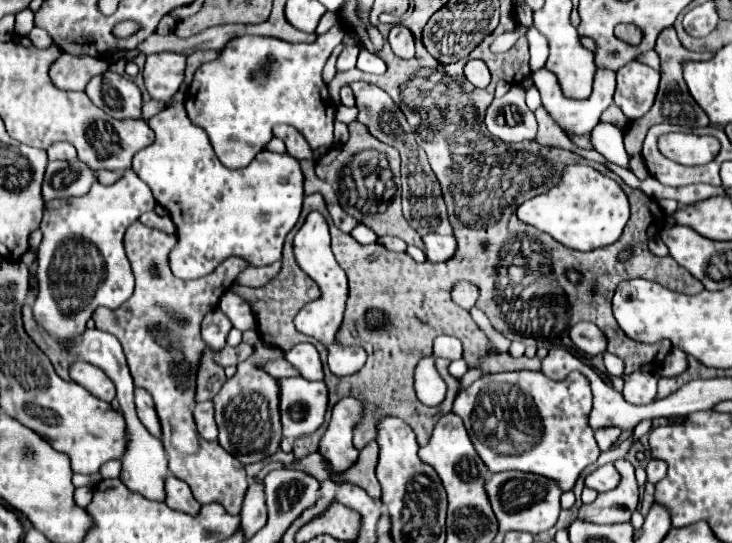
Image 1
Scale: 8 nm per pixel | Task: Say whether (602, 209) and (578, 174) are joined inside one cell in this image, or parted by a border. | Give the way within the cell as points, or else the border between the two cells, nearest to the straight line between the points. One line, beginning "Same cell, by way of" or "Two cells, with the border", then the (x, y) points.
Same cell, by way of (588, 192)

